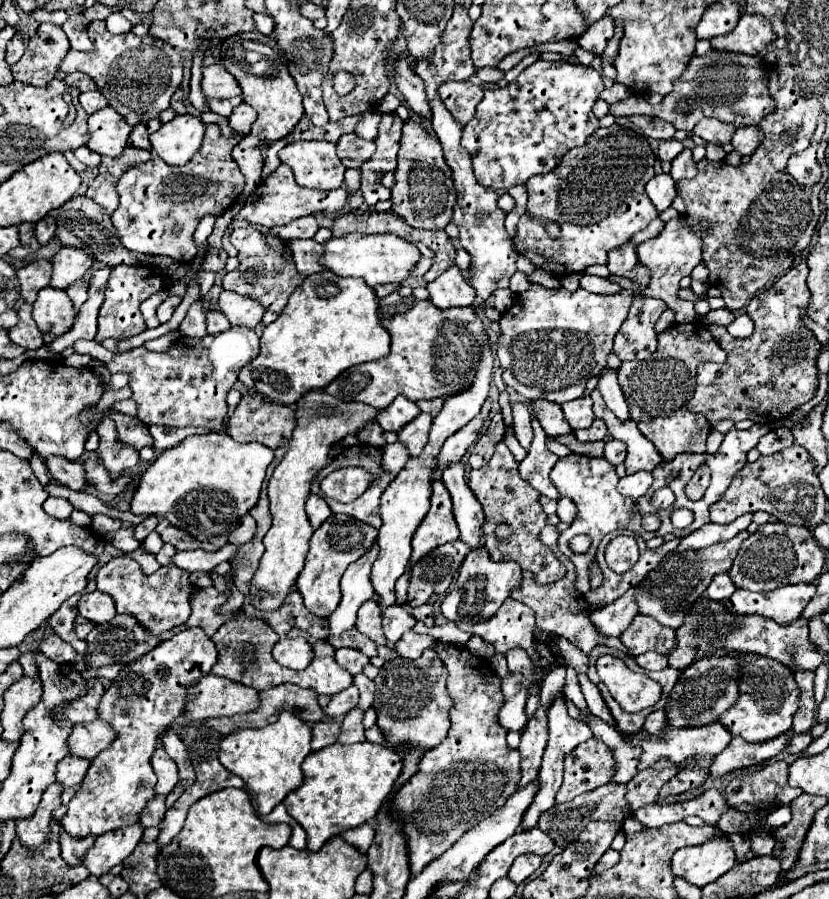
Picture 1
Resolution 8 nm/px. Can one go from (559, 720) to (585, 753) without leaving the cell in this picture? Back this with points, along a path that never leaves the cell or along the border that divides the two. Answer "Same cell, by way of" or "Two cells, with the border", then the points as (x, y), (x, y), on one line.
Two cells, with the border (556, 799), (555, 797), (562, 785), (565, 757), (568, 757), (573, 752), (573, 749), (577, 748), (577, 745), (589, 741), (590, 738), (594, 738)

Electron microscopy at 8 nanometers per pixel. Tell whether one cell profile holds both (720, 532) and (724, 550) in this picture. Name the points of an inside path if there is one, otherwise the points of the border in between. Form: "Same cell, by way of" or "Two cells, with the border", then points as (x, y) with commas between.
Two cells, with the border (666, 561), (669, 561), (673, 555), (684, 553), (689, 549), (704, 549), (719, 541), (728, 541), (730, 538), (735, 537), (737, 533), (747, 530)

